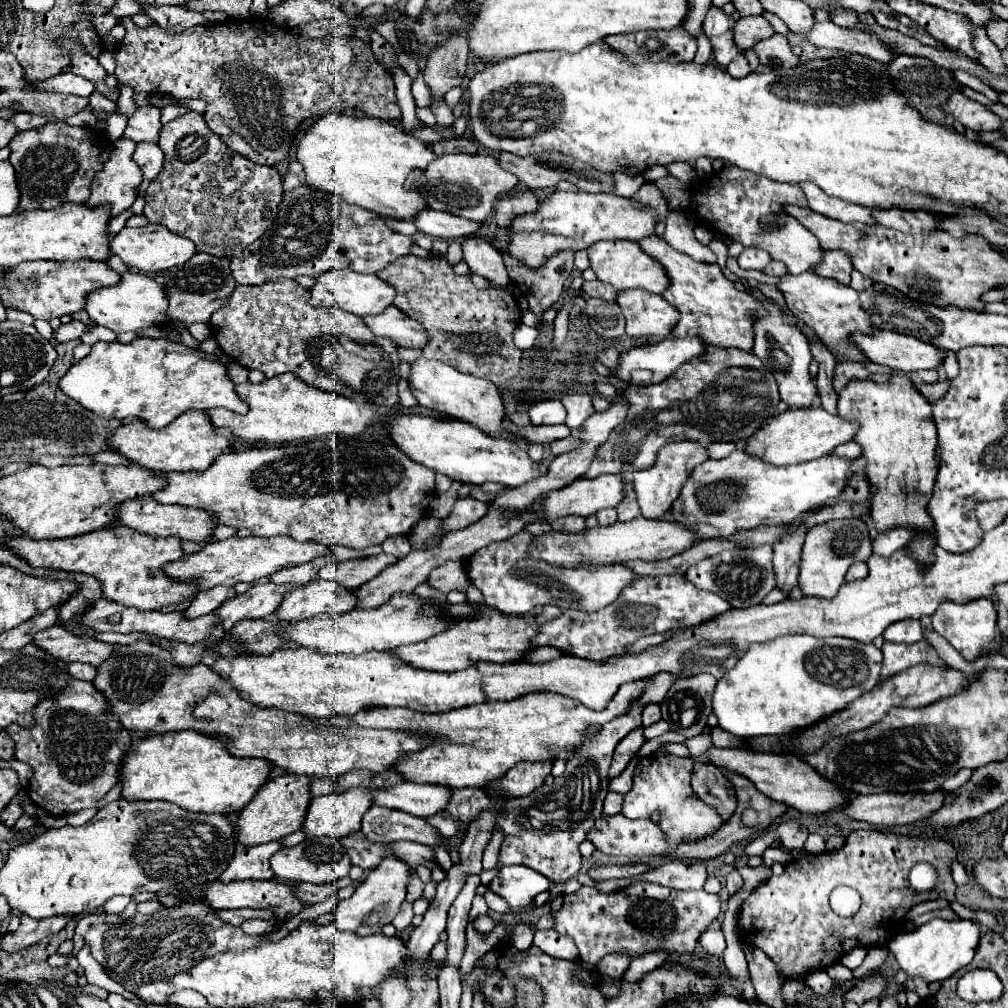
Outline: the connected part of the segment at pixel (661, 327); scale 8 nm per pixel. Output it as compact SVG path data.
M621 290L617 294L617 304L623 310L625 316L625 324L627 324L627 334L631 338L639 338L639 336L663 336L667 338L671 334L671 330L675 328L675 324L679 322L679 312L673 310L673 306L669 302L665 302L663 296L647 292L647 290Z

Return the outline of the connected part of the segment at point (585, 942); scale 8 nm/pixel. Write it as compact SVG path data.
M635 882L625 890L601 894L593 886L583 886L575 894L563 896L563 906L553 916L553 928L571 936L579 948L581 962L597 964L605 954L627 952L631 958L665 948L671 954L693 952L705 928L719 916L721 900L705 890L675 892L649 882Z

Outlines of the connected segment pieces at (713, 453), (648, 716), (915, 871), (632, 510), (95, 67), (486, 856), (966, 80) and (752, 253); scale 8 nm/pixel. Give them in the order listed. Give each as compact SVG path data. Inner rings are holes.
M713 442L707 450L711 458L721 458L721 452L727 452L727 456L737 448L735 442Z
M647 704L643 710L643 722L647 722L647 726L655 724L661 720L661 710L657 704Z
M915 864L911 868L911 874L909 874L909 882L913 886L913 890L917 892L927 892L935 886L937 882L937 870L931 866L931 864Z
M627 474L623 476L623 480L627 482L625 484L625 498L617 504L617 514L619 514L621 522L629 522L629 520L637 518L641 514L641 510L637 504L637 496L633 494L633 480Z
M81 52L81 54L73 54L73 62L70 64L70 71L73 74L79 74L85 80L91 80L95 84L95 90L105 95L107 98L116 101L119 98L119 87L115 90L109 90L105 84L107 72L99 66L99 62L95 58L91 58L89 54Z
M496 828L492 836L483 853L482 867L485 870L492 869L497 865L500 847L504 840L504 833L500 828Z
M955 70L953 74L955 74L957 82L961 82L963 86L969 86L969 88L973 88L973 90L977 90L977 92L981 92L981 94L985 94L985 96L993 98L993 100L997 100L997 98L999 98L999 96L997 96L997 92L995 92L995 90L991 90L989 86L985 86L985 82L981 82L981 78L977 78L975 74L965 74L965 70Z
M745 248L737 260L743 270L763 270L771 262L769 254L761 248Z

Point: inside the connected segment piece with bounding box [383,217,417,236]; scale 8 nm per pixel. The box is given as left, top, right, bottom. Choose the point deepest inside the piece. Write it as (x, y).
(405, 226)

